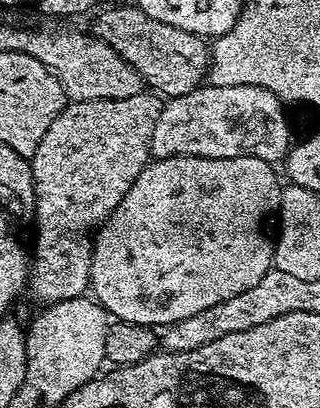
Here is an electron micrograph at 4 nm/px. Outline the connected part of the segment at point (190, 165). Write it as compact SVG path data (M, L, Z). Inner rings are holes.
M176 155L167 159L153 159L135 177L135 185L127 189L127 197L119 201L119 205L109 214L109 218L101 224L93 240L93 260L91 261L92 298L96 299L114 320L122 323L134 323L154 329L164 329L171 323L183 321L183 317L192 317L195 313L203 313L203 309L211 309L211 305L219 305L219 301L227 301L227 297L235 297L235 293L243 293L243 289L251 289L251 285L259 285L263 277L273 267L273 243L265 236L265 218L272 216L281 199L282 184L277 183L274 164L259 161L259 157L227 157L226 159L208 159L207 157L191 157Z

